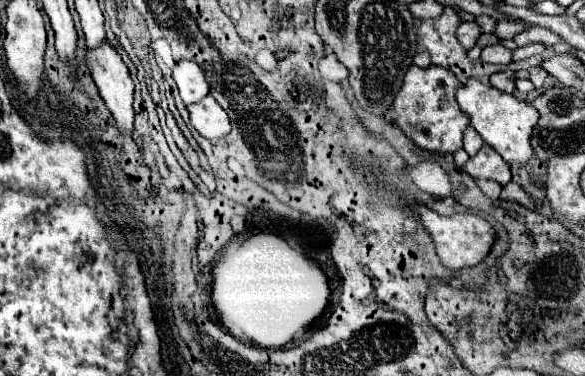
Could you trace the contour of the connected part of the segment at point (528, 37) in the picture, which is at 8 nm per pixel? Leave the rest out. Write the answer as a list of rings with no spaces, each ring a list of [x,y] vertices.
[[[538,26],[530,27],[528,30],[517,34],[513,40],[518,47],[537,42],[542,42],[547,46],[553,46],[562,41],[561,37],[557,36],[556,33]]]

